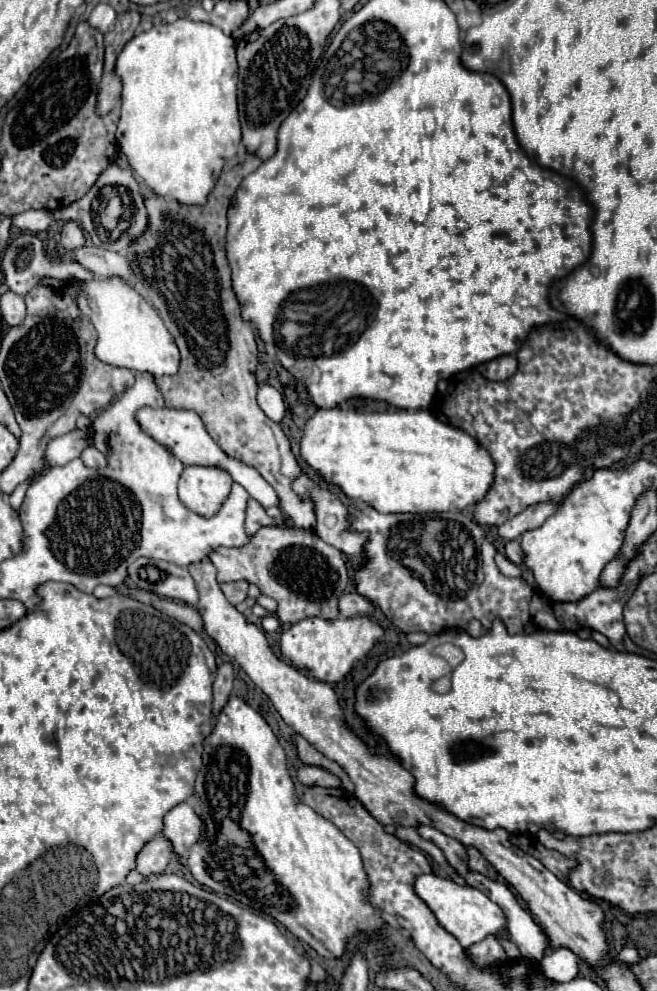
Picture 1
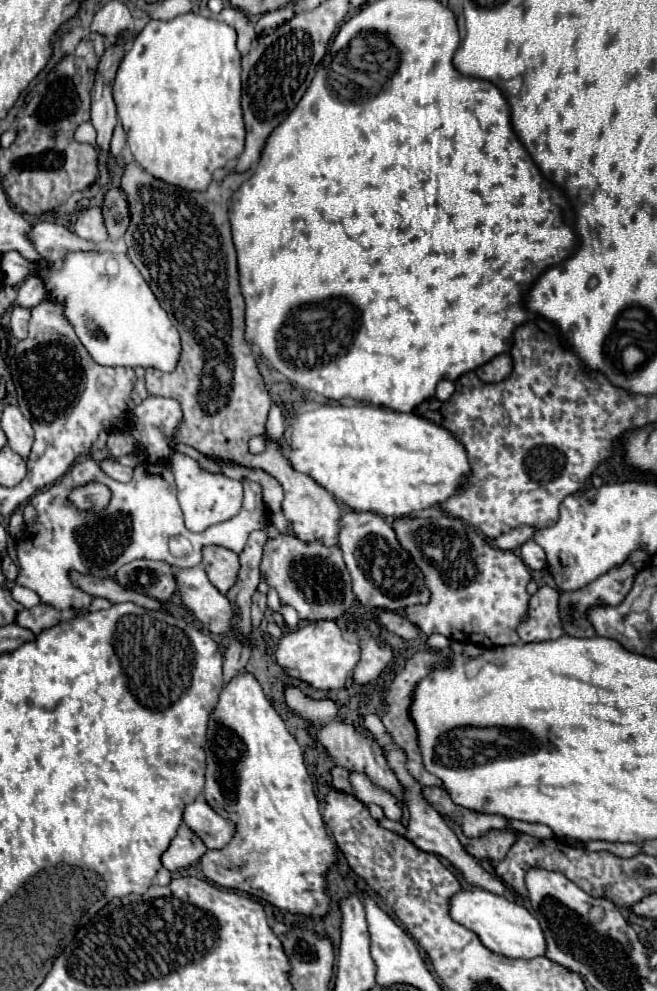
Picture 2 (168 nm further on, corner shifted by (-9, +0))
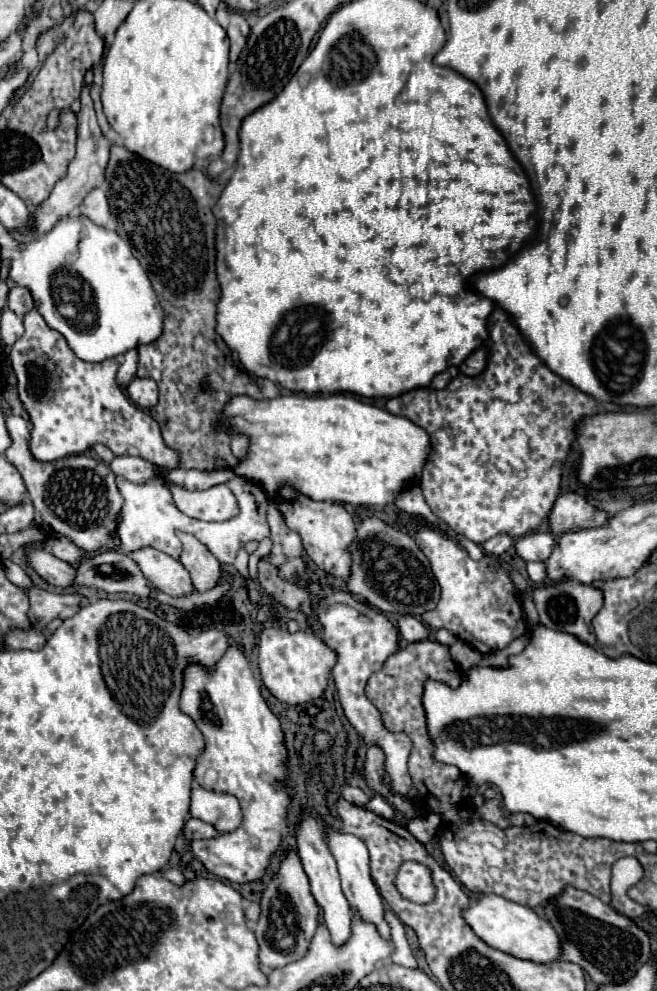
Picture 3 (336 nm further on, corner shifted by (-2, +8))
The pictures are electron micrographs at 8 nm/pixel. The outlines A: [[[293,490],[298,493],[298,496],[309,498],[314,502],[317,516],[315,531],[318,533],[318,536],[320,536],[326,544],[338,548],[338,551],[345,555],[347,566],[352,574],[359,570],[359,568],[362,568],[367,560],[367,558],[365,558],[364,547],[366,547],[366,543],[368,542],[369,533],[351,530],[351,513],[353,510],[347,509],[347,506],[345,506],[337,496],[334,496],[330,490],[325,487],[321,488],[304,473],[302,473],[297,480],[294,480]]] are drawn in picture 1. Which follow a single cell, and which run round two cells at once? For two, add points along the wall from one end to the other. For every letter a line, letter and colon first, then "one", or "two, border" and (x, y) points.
A: one

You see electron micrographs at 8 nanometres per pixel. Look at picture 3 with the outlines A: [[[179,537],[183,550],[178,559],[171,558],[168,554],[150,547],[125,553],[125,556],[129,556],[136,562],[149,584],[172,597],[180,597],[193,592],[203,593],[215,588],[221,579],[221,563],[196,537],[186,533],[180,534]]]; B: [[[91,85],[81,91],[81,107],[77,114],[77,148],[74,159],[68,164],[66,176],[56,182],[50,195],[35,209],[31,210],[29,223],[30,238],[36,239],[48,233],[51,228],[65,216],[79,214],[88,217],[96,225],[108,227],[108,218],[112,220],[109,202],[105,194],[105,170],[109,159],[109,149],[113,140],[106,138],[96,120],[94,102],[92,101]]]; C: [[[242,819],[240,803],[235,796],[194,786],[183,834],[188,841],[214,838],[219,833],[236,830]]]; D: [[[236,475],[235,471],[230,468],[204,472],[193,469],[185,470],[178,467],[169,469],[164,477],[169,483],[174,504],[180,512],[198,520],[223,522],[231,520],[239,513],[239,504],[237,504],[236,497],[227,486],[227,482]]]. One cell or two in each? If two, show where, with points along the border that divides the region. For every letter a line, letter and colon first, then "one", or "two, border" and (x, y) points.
A: two, border (177, 559), (187, 571), (193, 591)
B: two, border (103, 188), (100, 186), (94, 187), (78, 206), (78, 213)
C: two, border (189, 816), (208, 821), (219, 832)
D: two, border (169, 483), (190, 490), (202, 490), (212, 485), (226, 484)

